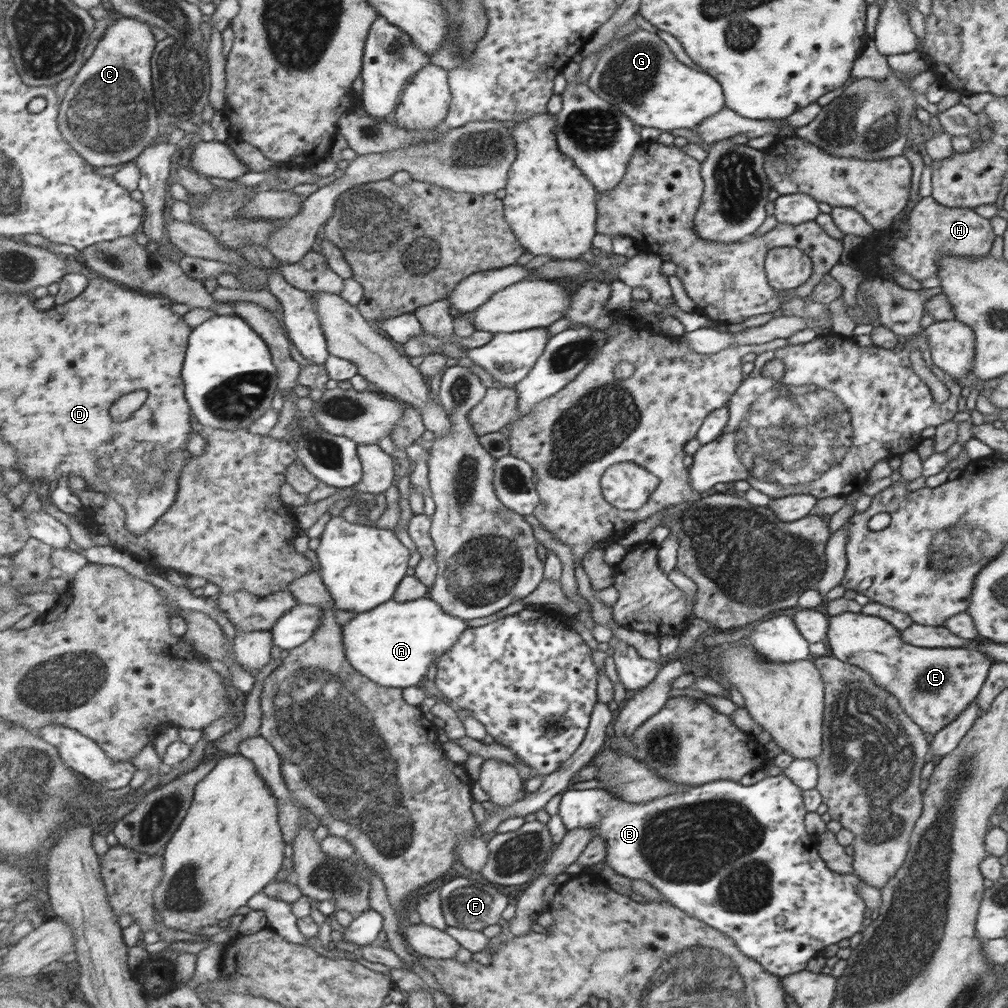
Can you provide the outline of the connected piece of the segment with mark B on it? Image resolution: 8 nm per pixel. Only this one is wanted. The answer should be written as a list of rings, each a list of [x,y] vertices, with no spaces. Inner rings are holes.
[[[781,773],[776,776],[764,777],[749,786],[743,786],[739,781],[731,781],[730,779],[715,780],[691,786],[678,794],[659,797],[645,803],[629,803],[626,800],[614,798],[609,791],[598,786],[595,790],[573,786],[562,795],[558,814],[569,831],[593,829],[596,835],[602,836],[606,840],[605,860],[617,874],[633,880],[644,880],[673,906],[680,908],[690,917],[698,918],[715,930],[726,934],[739,952],[747,955],[747,958],[755,959],[755,962],[758,962],[763,970],[769,974],[783,977],[800,970],[808,970],[812,966],[811,958],[823,956],[823,950],[827,950],[827,946],[835,946],[836,943],[843,942],[843,939],[851,938],[853,934],[863,934],[869,916],[867,902],[863,902],[863,894],[859,894],[859,883],[862,882],[860,876],[853,872],[849,874],[833,872],[827,868],[827,864],[821,860],[819,850],[817,850],[819,837],[816,833],[809,834],[805,830],[805,810],[806,808],[803,808],[803,802],[801,802],[801,789]]]

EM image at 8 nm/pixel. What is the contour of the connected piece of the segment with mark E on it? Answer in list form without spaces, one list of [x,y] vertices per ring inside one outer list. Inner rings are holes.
[[[843,612],[829,618],[827,646],[835,659],[839,659],[843,663],[850,663],[867,672],[867,675],[871,676],[879,687],[895,696],[899,704],[902,704],[903,711],[915,724],[931,735],[937,734],[939,730],[950,725],[955,717],[962,714],[967,706],[978,697],[989,676],[990,666],[993,664],[981,651],[968,646],[961,648],[911,646],[902,641],[901,632],[891,626],[886,619],[864,615],[860,612]]]

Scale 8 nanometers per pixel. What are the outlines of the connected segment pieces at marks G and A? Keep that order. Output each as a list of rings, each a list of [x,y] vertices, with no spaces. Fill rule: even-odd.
[[[639,28],[632,34],[601,47],[596,53],[598,57],[595,61],[595,74],[588,80],[589,86],[595,94],[599,94],[599,98],[611,102],[614,108],[619,106],[623,114],[631,114],[630,121],[637,126],[651,126],[669,133],[677,128],[693,129],[712,114],[725,108],[725,95],[722,93],[721,84],[705,71],[697,71],[675,59],[656,33]]]
[[[427,596],[409,602],[397,602],[393,598],[373,610],[359,613],[357,618],[353,618],[347,626],[343,627],[343,632],[346,655],[354,668],[380,686],[404,689],[411,686],[417,687],[419,681],[424,680],[426,675],[434,670],[433,663],[453,649],[462,637],[462,633],[465,633],[468,628],[469,624],[465,619],[447,614],[435,599]]]

